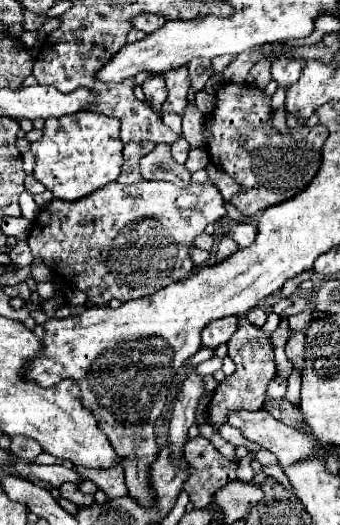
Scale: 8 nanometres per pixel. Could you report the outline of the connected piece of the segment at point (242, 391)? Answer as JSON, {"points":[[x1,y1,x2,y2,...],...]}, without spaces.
{"points":[[239,317,239,327,235,331,235,335,229,339,227,343,229,347,229,357,233,359,233,363,237,365,235,373,231,377,225,377,213,397,211,403,207,407,207,419,213,425,215,431,219,431,219,427,223,423,227,423,229,411,259,411,263,401,265,401,265,391,267,385,273,381,275,373,277,373,277,363,275,363,275,345,269,333,263,331,263,327,257,327,253,323,247,321,247,317]]}

